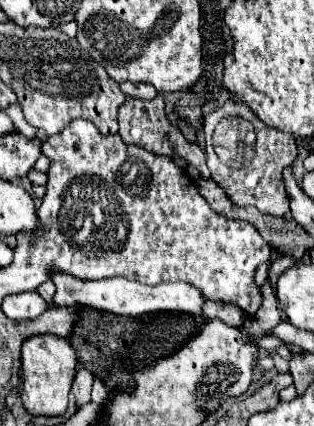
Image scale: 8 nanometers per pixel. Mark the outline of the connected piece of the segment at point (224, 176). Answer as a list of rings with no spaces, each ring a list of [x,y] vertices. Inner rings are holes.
[[[230,99],[218,107],[216,111],[212,111],[210,115],[206,115],[206,121],[204,121],[204,135],[206,135],[206,163],[212,171],[212,179],[226,191],[228,199],[238,205],[238,207],[246,207],[246,205],[252,205],[256,207],[258,211],[262,213],[268,213],[268,215],[276,215],[276,217],[282,217],[290,211],[288,207],[288,195],[286,195],[286,189],[284,189],[284,179],[282,179],[282,171],[286,167],[290,167],[298,155],[296,151],[296,141],[292,135],[288,133],[280,133],[276,129],[268,129],[268,125],[260,125],[260,119],[248,111],[246,105],[242,103],[232,103]],[[228,115],[236,115],[236,117],[244,117],[248,119],[252,125],[254,125],[254,131],[256,131],[256,153],[254,153],[254,159],[252,159],[252,165],[248,167],[242,167],[238,173],[234,173],[230,167],[222,165],[218,161],[218,155],[214,153],[212,149],[212,131],[214,127],[220,123],[220,119],[228,117]]]

